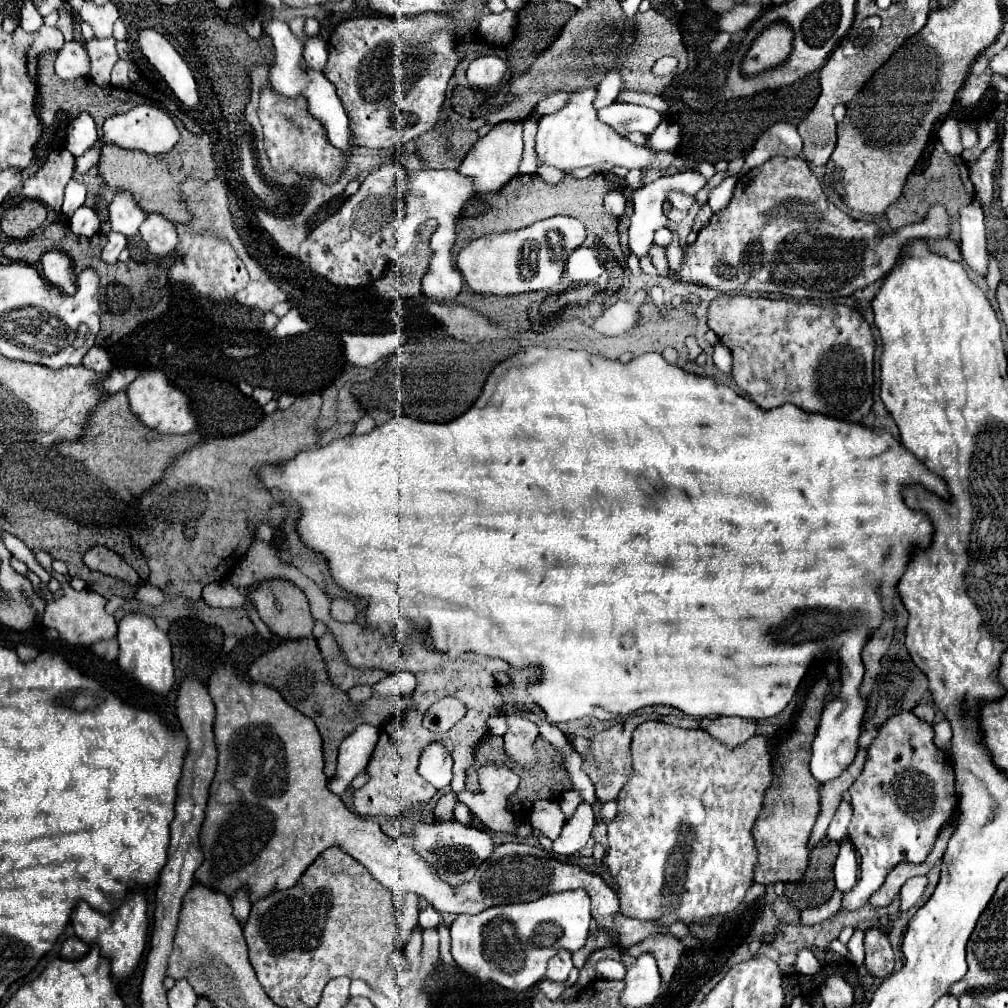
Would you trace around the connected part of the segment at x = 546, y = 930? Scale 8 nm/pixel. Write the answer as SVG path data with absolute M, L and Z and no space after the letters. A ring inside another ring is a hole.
M567 890L557 894L547 894L533 902L519 902L519 904L501 904L491 906L475 916L459 914L451 924L451 954L455 962L469 974L477 976L479 980L493 980L503 988L521 992L539 982L545 974L547 962L553 956L553 950L569 950L575 952L585 946L589 936L591 924L591 898L583 890Z

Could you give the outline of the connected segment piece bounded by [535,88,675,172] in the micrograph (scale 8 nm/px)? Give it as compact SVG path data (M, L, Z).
M585 88L575 94L571 94L571 102L555 112L547 114L539 120L539 132L537 132L537 160L539 166L553 166L553 168L583 168L591 166L597 162L613 162L615 166L625 166L627 170L657 170L663 172L669 168L669 164L675 160L673 154L657 152L647 146L635 146L627 138L621 138L617 132L611 132L609 126L601 124L597 118L597 110L593 108L593 98L597 90L595 88Z

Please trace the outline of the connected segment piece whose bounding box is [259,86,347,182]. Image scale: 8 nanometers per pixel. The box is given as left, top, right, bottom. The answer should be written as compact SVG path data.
M267 86L261 92L259 118L265 134L265 150L271 158L271 164L279 172L287 172L289 168L295 168L311 178L323 178L325 182L335 182L339 174L345 170L347 156L339 152L335 146L327 144L327 138L323 136L323 128L319 128L319 122L307 116L305 100L287 100L275 94L271 86Z

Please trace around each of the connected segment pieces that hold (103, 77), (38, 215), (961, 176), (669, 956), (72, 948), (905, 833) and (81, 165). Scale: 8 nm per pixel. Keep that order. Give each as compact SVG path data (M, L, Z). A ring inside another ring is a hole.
M103 38L103 40L87 40L85 48L91 60L91 78L95 84L99 86L107 86L109 84L109 72L113 68L113 64L119 60L117 56L117 48L115 48L115 38Z
M21 200L17 206L3 210L1 230L11 238L25 238L47 218L47 208L39 200Z
M937 142L933 152L931 152L929 166L923 172L909 174L899 200L895 204L891 204L885 214L887 214L889 226L893 230L897 230L897 228L901 228L905 224L915 224L915 222L923 220L923 216L927 214L927 208L931 204L941 202L941 204L945 204L945 208L949 212L949 220L951 220L951 234L949 234L949 238L959 242L959 210L963 206L967 206L969 202L973 202L973 198L975 198L975 190L973 190L973 184L969 180L967 164L963 162L961 156L949 156L945 152L945 148Z
M649 936L647 940L631 946L627 952L629 954L651 954L657 960L661 982L669 982L677 970L679 956L683 954L683 944L675 936Z
M77 936L67 938L67 940L63 942L63 946L61 946L61 956L63 956L65 960L79 960L79 958L83 958L87 952L89 952L89 946L87 946L85 942L81 942Z
M901 712L891 716L877 732L875 740L867 750L865 768L859 778L849 788L853 818L849 824L849 840L861 854L861 880L857 880L855 888L845 894L841 910L861 908L869 896L883 884L889 870L899 862L925 862L933 844L939 836L939 830L951 820L953 810L957 808L957 794L953 782L953 766L949 764L949 756L935 746L933 742L933 726L925 720L919 720L913 712Z
M85 152L79 158L75 158L75 170L79 174L85 174L89 168L97 166L97 160L99 160L99 152Z

